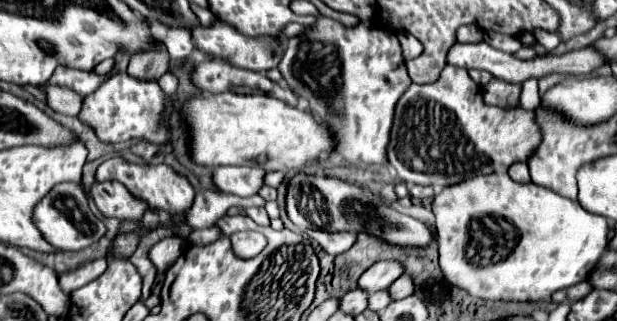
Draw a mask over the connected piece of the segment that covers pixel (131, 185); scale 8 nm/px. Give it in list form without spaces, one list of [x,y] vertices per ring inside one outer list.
[[[111,157],[111,159],[103,161],[97,167],[97,175],[95,177],[97,177],[97,181],[117,179],[135,197],[145,199],[149,207],[165,209],[169,215],[179,215],[179,213],[187,211],[193,205],[193,197],[195,197],[195,191],[193,191],[191,183],[187,181],[187,177],[179,175],[169,165],[133,165],[133,163],[127,163],[123,157]]]

